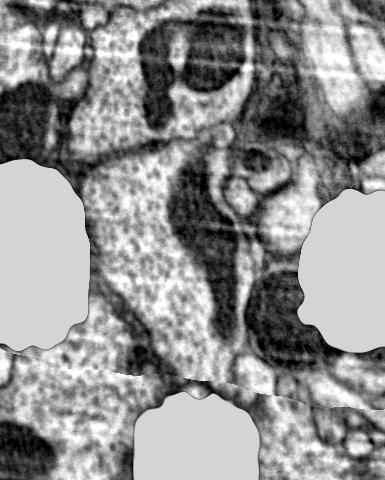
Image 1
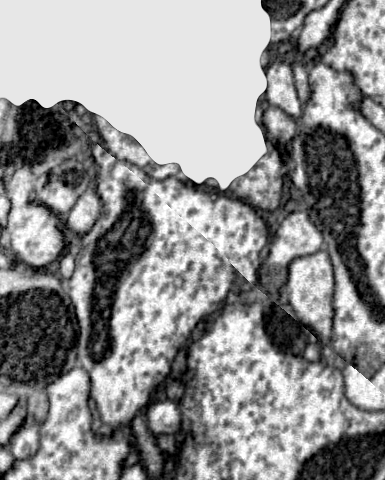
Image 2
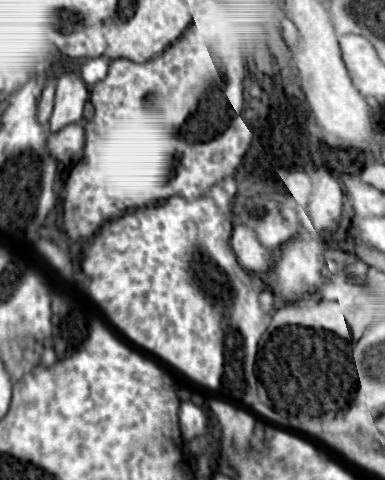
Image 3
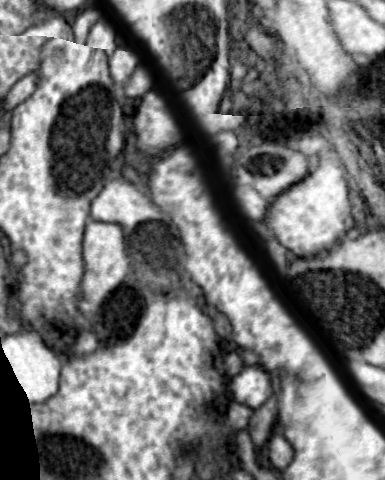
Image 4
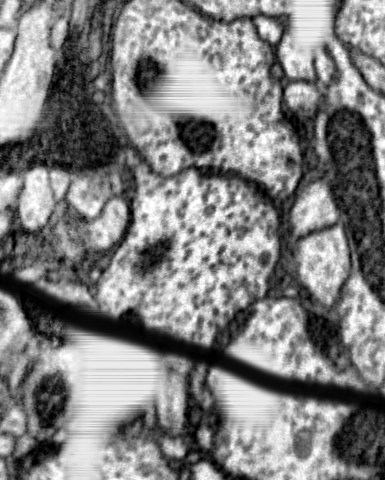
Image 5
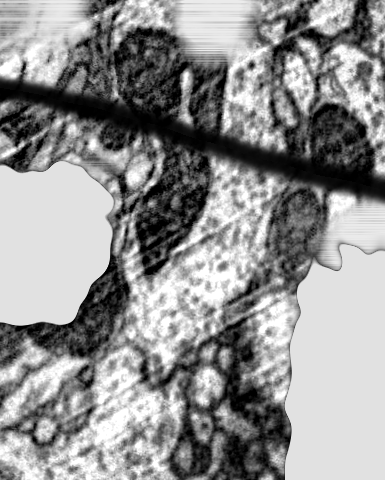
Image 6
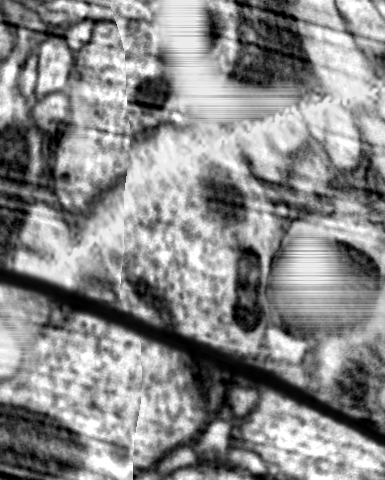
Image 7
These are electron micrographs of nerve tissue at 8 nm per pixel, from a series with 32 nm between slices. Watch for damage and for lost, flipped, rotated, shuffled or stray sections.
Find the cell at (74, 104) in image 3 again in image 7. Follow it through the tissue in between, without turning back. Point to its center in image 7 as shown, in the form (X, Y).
(55, 59)

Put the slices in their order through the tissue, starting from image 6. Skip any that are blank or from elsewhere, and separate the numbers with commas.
6, 4, 1, 2, 3, 7, 5

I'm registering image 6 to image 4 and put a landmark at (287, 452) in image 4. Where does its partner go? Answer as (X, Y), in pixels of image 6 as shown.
(175, 460)

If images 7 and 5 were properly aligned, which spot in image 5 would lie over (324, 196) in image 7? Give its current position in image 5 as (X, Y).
(55, 261)

